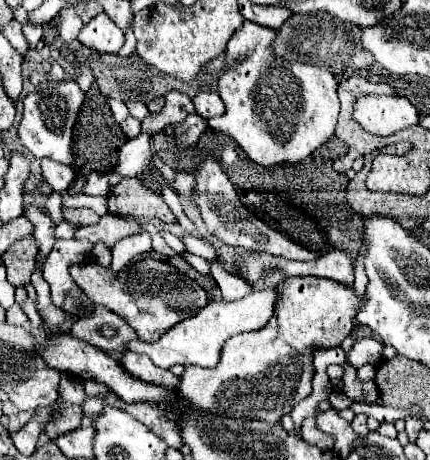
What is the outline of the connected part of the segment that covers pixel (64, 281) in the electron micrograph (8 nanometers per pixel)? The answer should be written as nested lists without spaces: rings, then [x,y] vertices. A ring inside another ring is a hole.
[[[57,240],[51,254],[45,260],[45,268],[43,268],[43,276],[51,286],[51,294],[53,294],[53,304],[59,308],[63,304],[65,294],[71,294],[79,304],[87,304],[87,296],[83,294],[83,290],[73,282],[71,274],[69,274],[69,266],[85,262],[91,258],[91,248],[93,244],[89,240]]]

